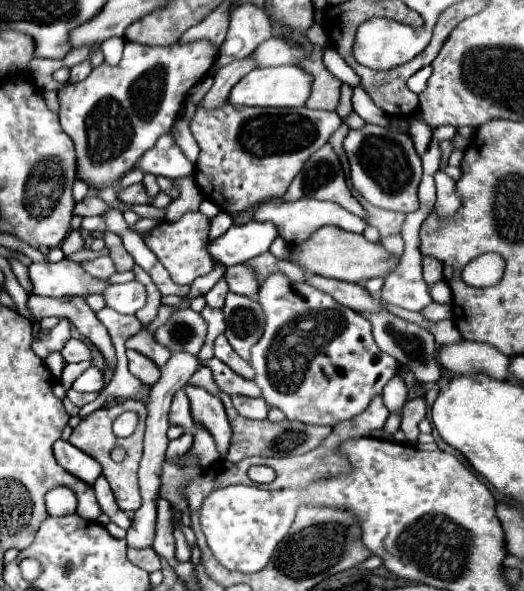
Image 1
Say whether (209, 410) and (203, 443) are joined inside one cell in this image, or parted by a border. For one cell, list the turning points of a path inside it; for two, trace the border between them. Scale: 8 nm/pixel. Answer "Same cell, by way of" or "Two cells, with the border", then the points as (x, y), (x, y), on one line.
Two cells, with the border (195, 422), (202, 423), (214, 436), (221, 458)

